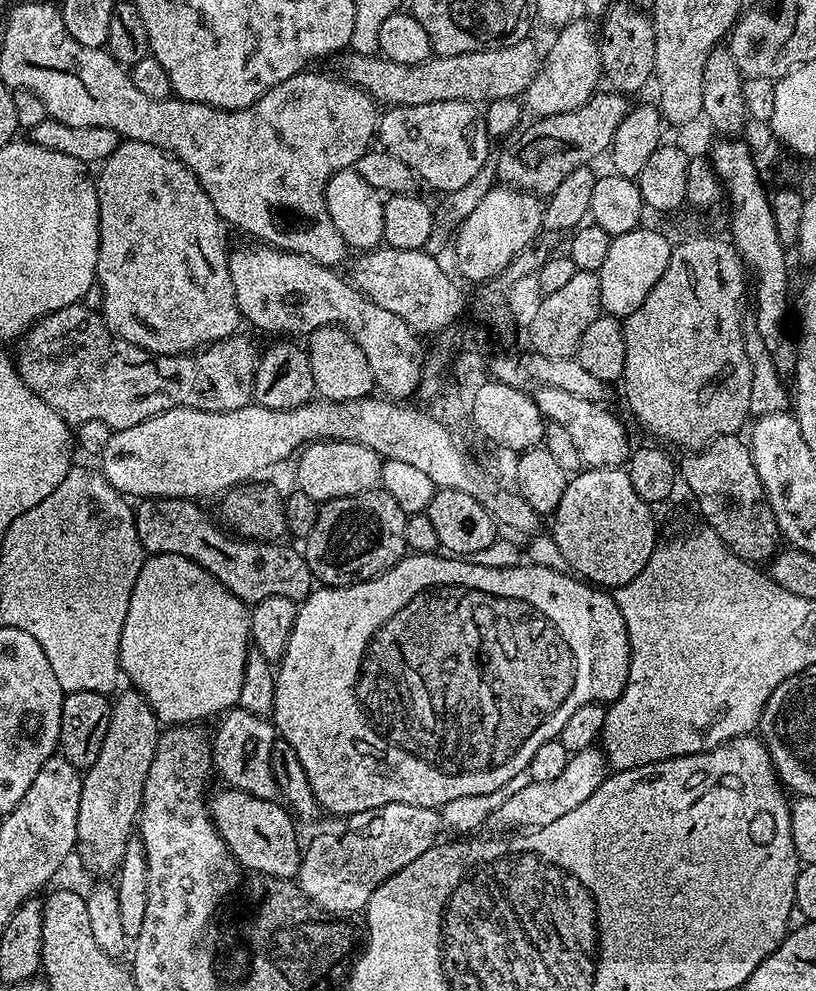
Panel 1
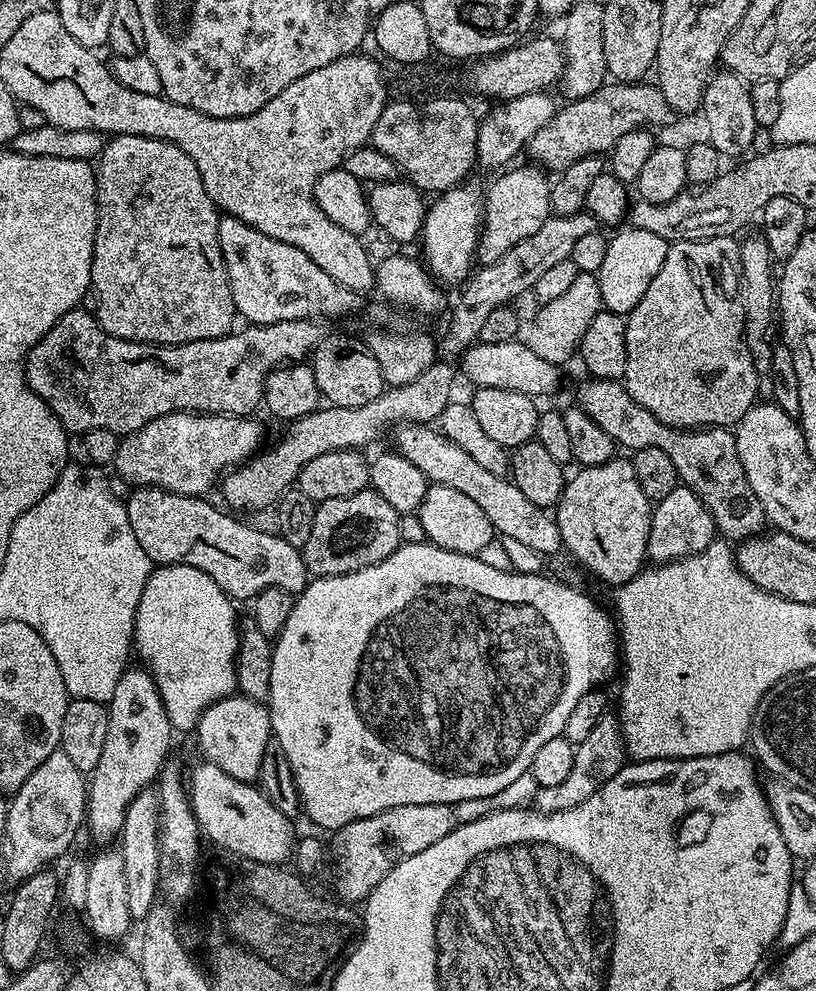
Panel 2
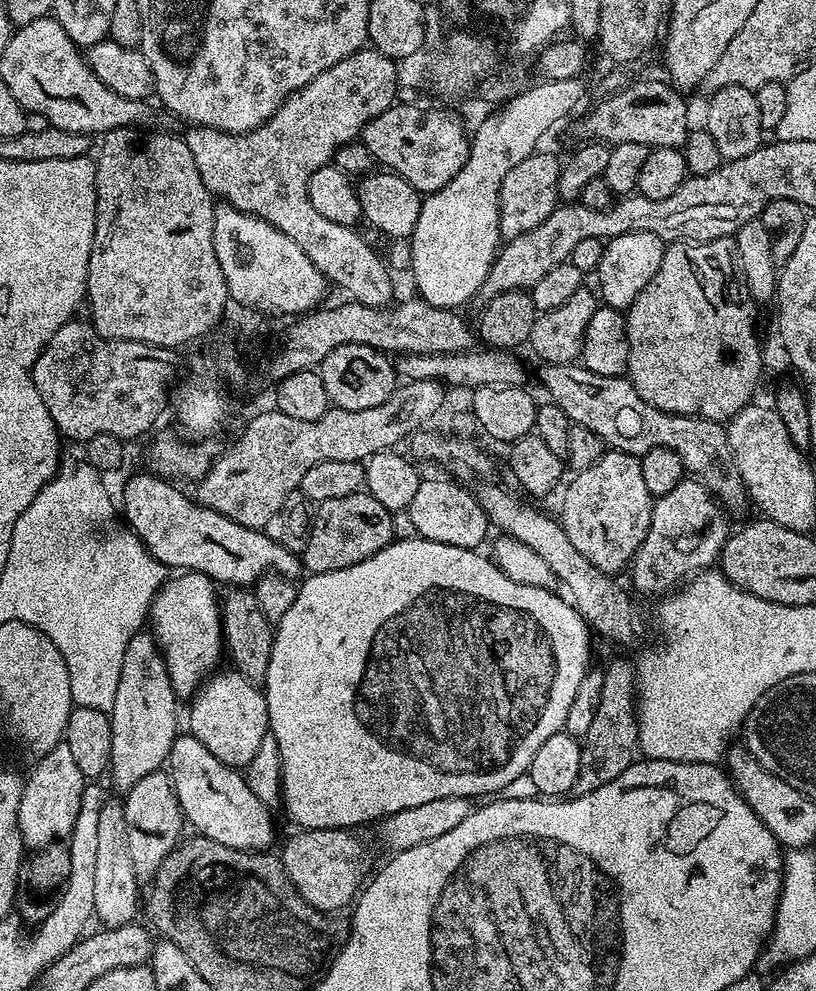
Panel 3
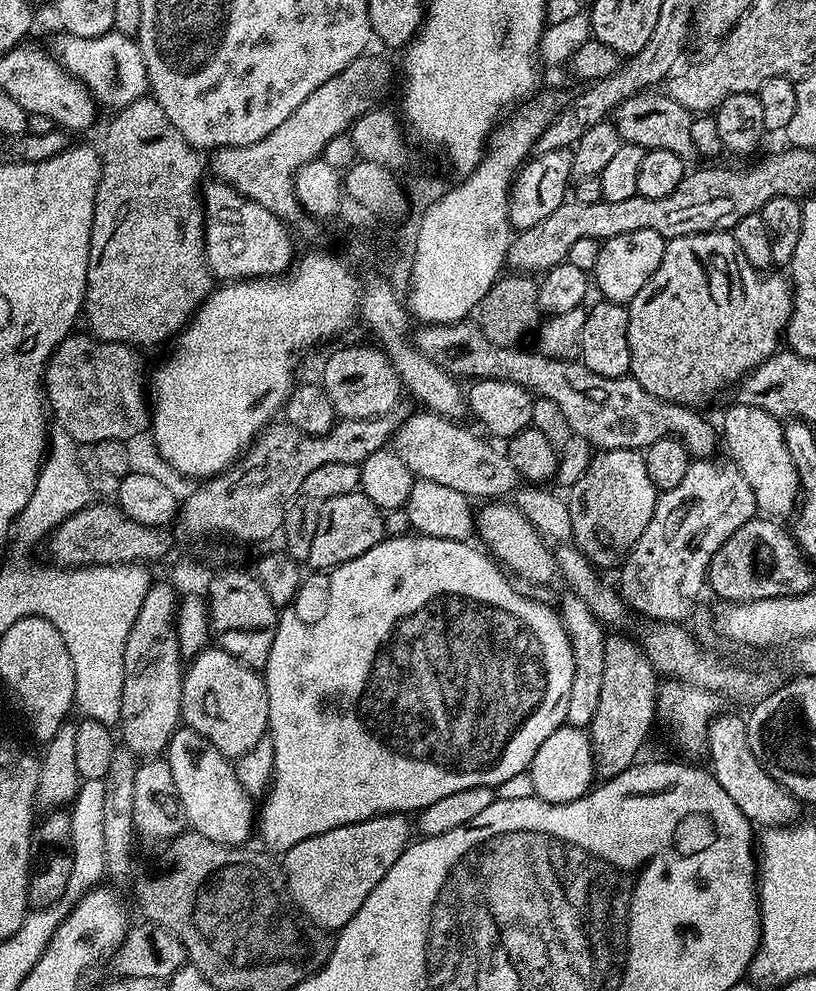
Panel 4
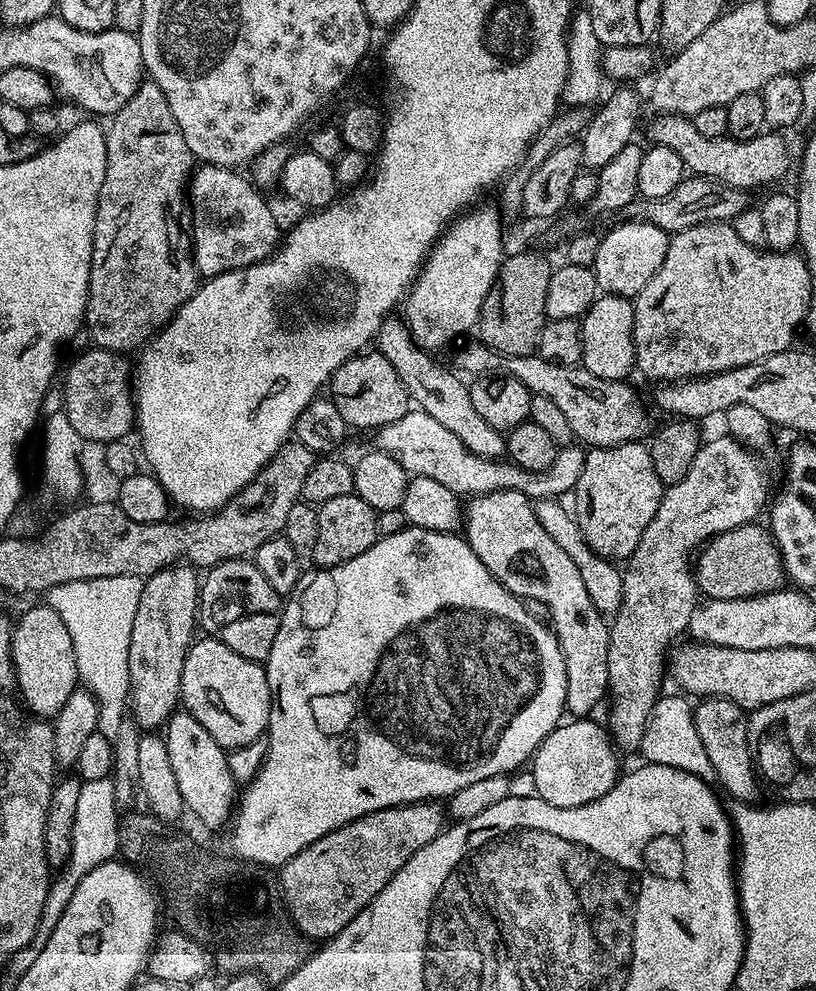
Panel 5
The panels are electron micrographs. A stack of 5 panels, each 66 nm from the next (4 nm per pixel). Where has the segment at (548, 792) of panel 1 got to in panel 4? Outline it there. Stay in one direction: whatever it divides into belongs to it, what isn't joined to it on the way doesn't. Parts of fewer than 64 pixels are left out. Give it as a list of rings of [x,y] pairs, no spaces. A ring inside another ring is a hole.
[[[612,634],[605,639],[606,670],[602,673],[602,690],[598,693],[598,711],[590,725],[592,741],[592,760],[596,763],[596,776],[601,781],[613,780],[622,770],[637,763],[640,747],[648,740],[648,731],[652,728],[652,719],[656,720],[658,673],[643,648],[631,635]]]

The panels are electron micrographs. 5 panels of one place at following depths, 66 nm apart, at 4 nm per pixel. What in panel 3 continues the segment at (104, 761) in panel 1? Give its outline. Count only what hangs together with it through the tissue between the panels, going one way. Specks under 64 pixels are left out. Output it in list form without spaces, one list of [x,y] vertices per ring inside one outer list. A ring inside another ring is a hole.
[[[141,630],[130,638],[126,663],[122,666],[122,678],[118,678],[118,694],[114,694],[112,717],[112,745],[110,777],[120,794],[130,791],[134,782],[146,778],[146,774],[159,772],[165,767],[177,738],[176,703],[178,697],[164,655],[151,631]]]

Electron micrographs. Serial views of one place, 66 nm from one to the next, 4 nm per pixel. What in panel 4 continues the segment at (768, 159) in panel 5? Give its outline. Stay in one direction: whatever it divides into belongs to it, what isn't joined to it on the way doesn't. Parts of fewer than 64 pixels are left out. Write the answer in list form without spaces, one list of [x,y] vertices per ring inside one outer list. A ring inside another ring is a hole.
[[[660,90],[639,91],[616,105],[614,123],[621,141],[626,144],[637,144],[646,150],[670,150],[670,154],[678,154],[686,162],[691,161],[691,156],[697,155],[694,138],[690,138],[693,113],[689,112],[686,106],[674,102],[674,98],[670,98],[663,91],[658,91]]]

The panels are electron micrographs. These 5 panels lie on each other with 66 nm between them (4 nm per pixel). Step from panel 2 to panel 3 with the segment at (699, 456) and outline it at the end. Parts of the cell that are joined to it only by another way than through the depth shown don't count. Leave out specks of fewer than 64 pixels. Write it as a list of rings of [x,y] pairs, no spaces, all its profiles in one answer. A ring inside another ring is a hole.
[[[544,364],[541,367],[540,380],[544,383],[544,388],[548,391],[547,399],[553,404],[557,404],[563,410],[573,424],[594,430],[598,438],[604,440],[609,449],[617,452],[629,452],[631,448],[669,448],[682,458],[685,473],[691,474],[701,484],[708,487],[708,491],[716,497],[717,501],[733,517],[749,515],[750,499],[747,486],[743,484],[739,476],[739,470],[732,463],[730,446],[728,445],[728,429],[719,420],[704,420],[701,416],[679,416],[658,410],[650,406],[650,402],[643,400],[634,390],[631,380],[627,375],[622,376],[603,376],[594,374],[591,370],[575,364]]]

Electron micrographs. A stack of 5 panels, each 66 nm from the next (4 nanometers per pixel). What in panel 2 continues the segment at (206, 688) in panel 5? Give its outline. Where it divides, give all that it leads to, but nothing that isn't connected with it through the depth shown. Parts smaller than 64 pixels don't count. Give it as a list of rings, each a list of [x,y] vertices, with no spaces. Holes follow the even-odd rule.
[[[233,694],[211,704],[196,723],[194,737],[200,743],[200,752],[205,761],[218,770],[249,782],[260,774],[262,754],[266,754],[266,742],[273,739],[272,714],[261,701],[248,696]]]

